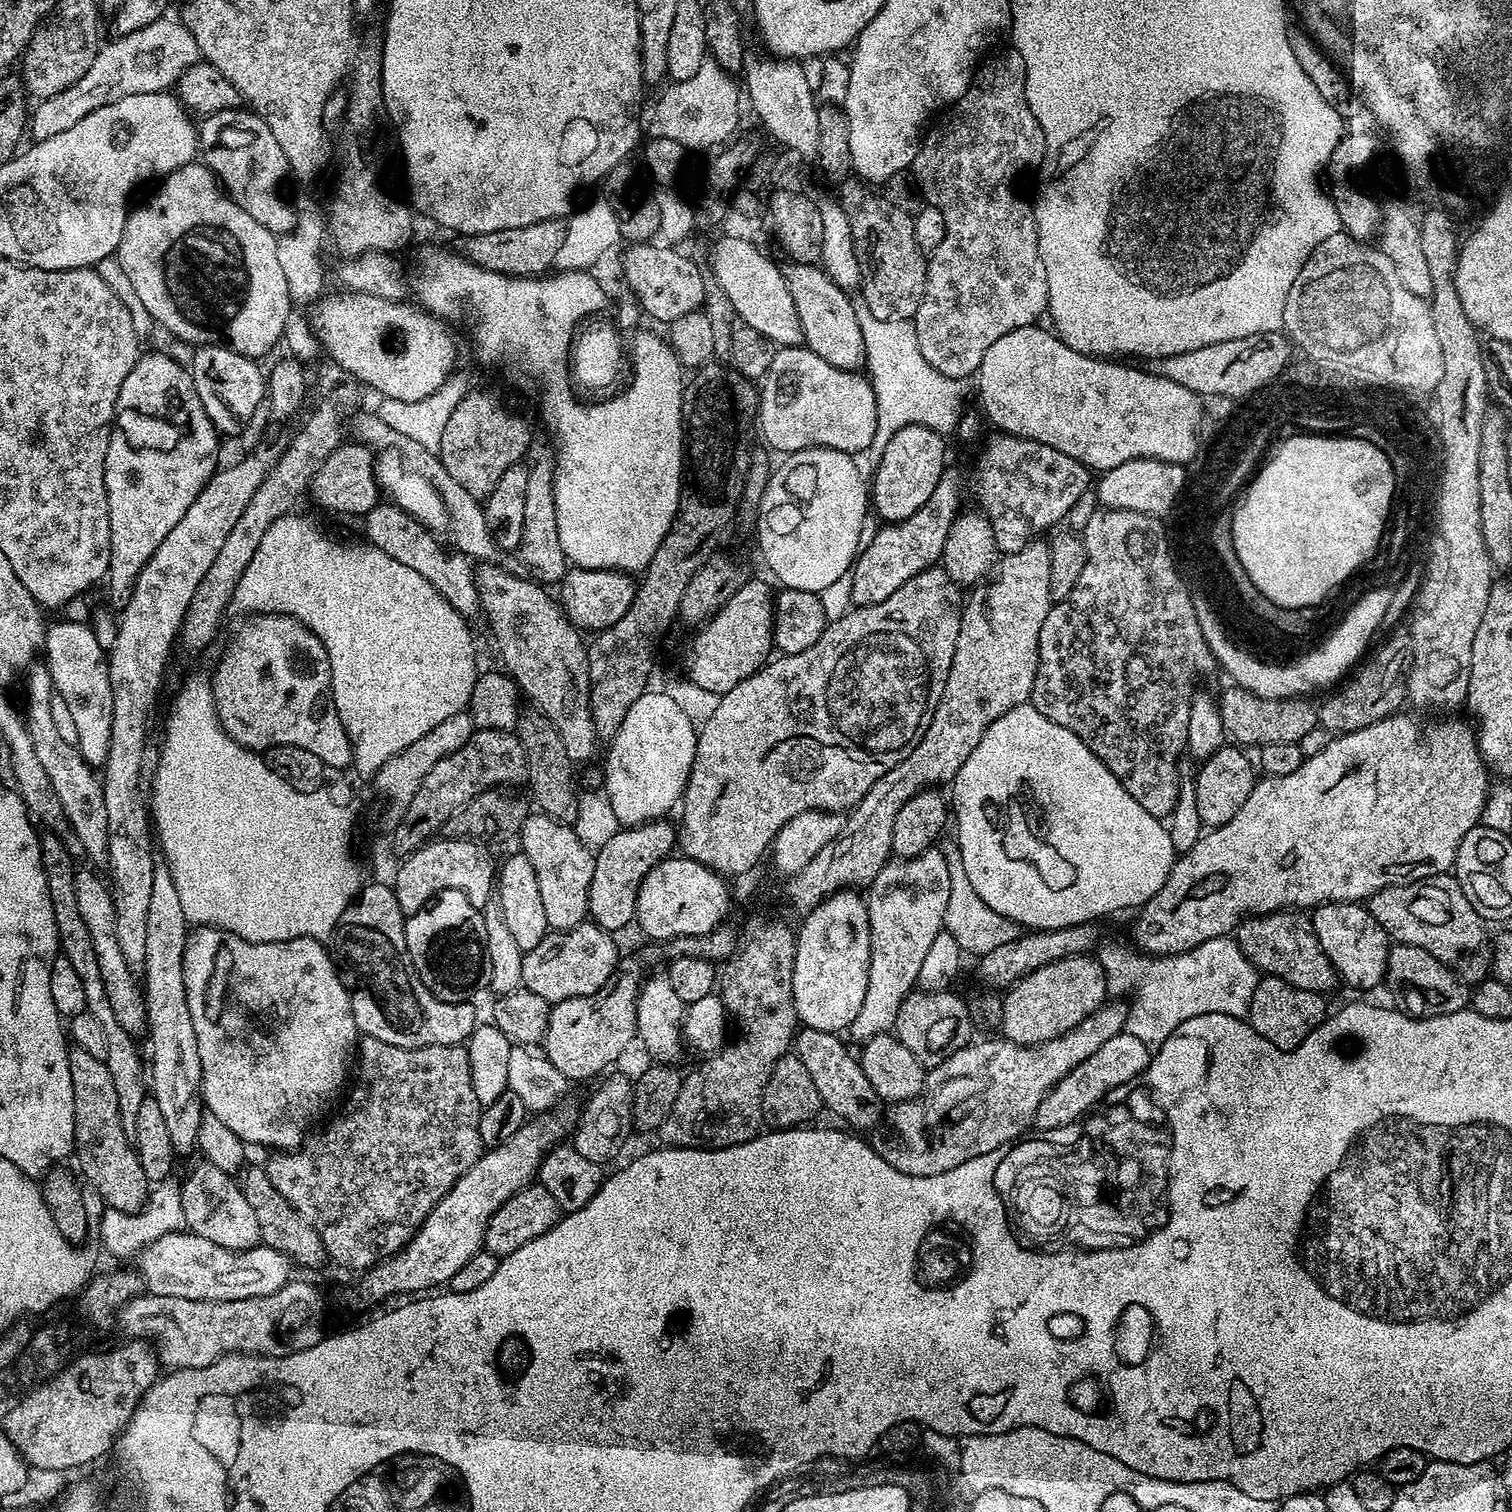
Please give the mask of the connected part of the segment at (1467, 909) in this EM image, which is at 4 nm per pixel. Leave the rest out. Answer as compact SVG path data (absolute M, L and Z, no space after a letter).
M1444 873L1429 876L1425 880L1413 881L1411 884L1383 888L1382 891L1368 897L1366 907L1395 943L1418 946L1427 953L1433 954L1434 958L1438 958L1470 986L1475 986L1487 979L1491 969L1492 949L1490 936L1488 940L1488 932L1485 928L1488 924L1484 917L1477 913L1475 905L1453 875Z

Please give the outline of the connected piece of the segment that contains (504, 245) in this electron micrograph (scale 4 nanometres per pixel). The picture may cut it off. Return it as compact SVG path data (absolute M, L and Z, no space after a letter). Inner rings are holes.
M563 219L543 220L530 226L514 226L510 230L487 231L486 234L463 237L460 250L468 260L491 272L502 273L503 276L540 278L553 267L566 232L567 223Z

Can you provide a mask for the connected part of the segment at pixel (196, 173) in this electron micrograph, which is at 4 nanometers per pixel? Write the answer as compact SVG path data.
M193 162L174 170L169 176L163 177L160 189L145 202L141 208L133 207L128 213L128 221L122 230L120 245L116 247L115 257L122 262L122 270L126 270L130 282L134 285L134 291L138 293L138 299L146 305L146 310L150 310L153 321L160 324L168 332L173 332L180 340L185 340L191 346L203 346L205 344L223 344L233 348L238 354L261 358L277 343L281 343L284 330L287 327L290 317L293 315L294 301L291 296L290 286L286 282L286 273L282 270L281 261L278 258L276 239L266 226L254 222L242 206L234 203L223 187L218 183L208 165L203 162Z

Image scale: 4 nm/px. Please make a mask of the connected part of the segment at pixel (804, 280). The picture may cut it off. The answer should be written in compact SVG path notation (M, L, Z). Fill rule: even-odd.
M789 263L789 268L783 269L784 277L788 279L790 286L790 298L794 298L794 306L798 306L798 318L802 322L804 331L804 344L820 358L826 358L832 366L838 366L845 370L856 370L865 363L864 339L862 330L858 326L856 317L856 304L851 300L845 289L838 287L828 275L824 273L823 267L816 264Z

